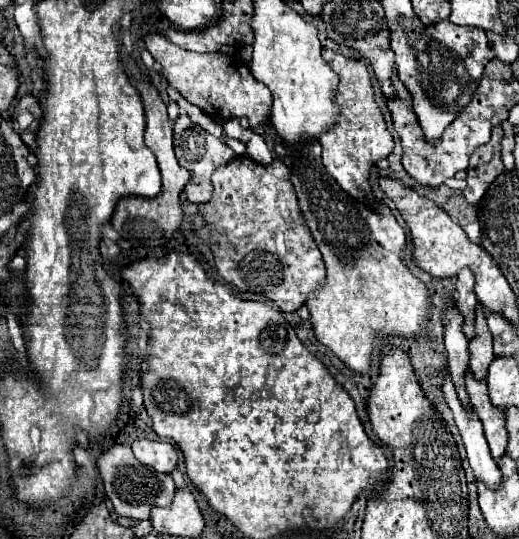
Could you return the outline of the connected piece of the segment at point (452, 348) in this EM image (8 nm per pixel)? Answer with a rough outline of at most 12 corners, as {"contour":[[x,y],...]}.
{"contour":[[457,307],[445,313],[445,353],[459,401],[471,409],[465,391],[469,339]]}

